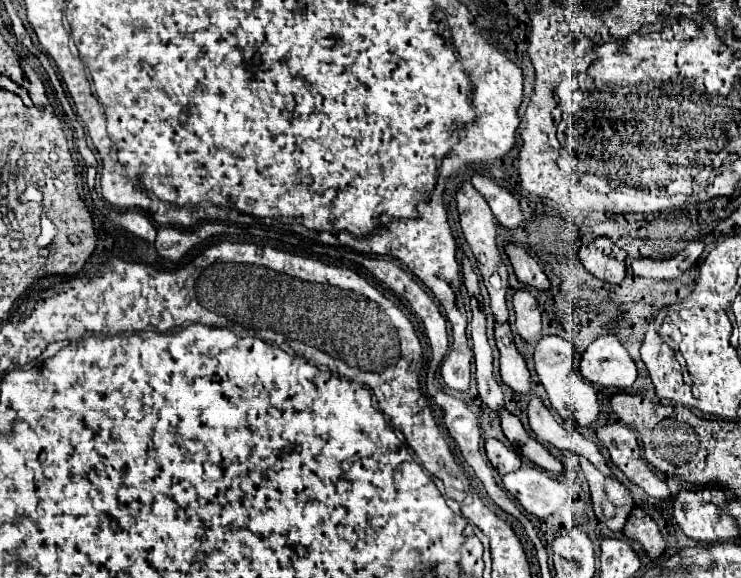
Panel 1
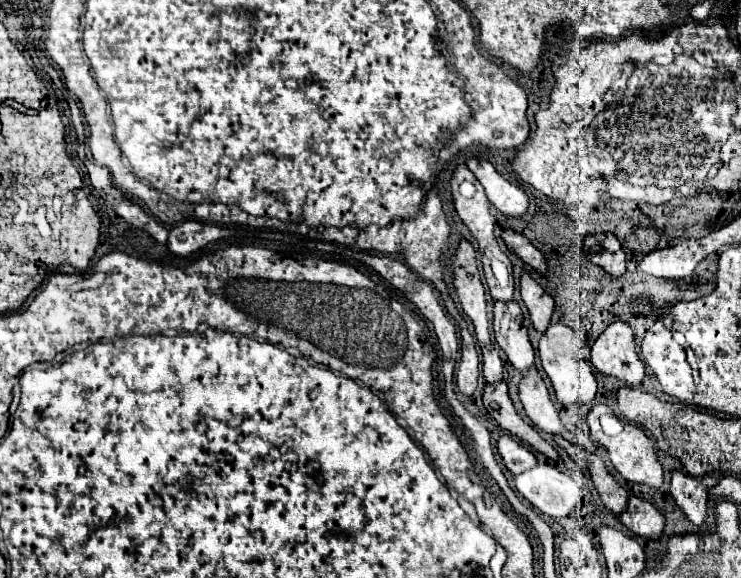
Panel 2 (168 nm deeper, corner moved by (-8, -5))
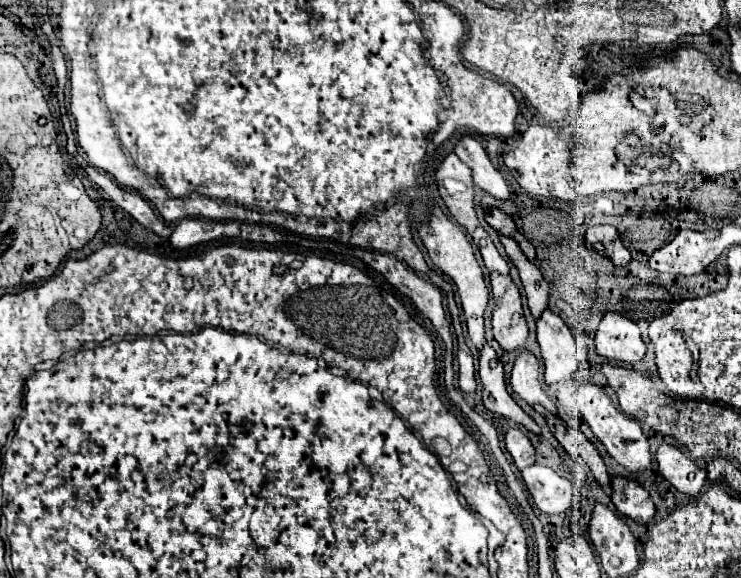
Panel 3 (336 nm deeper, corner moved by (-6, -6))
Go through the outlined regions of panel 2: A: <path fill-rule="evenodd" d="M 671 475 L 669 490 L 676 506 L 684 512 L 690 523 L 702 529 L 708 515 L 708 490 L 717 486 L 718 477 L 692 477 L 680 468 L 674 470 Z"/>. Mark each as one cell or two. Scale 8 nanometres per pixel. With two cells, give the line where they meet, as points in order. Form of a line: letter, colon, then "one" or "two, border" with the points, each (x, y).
A: one

